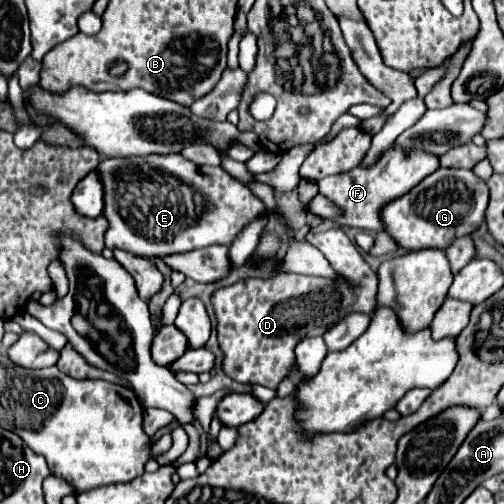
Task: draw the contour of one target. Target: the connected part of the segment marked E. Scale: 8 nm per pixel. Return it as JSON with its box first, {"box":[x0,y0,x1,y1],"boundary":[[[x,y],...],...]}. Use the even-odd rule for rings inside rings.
{"box":[100,154,266,258],"boundary":[[[150,154],[150,156],[128,156],[128,158],[108,158],[108,160],[102,160],[100,166],[100,176],[102,176],[102,184],[104,184],[104,216],[108,218],[110,222],[110,228],[106,232],[106,246],[116,250],[116,248],[122,248],[122,250],[128,250],[128,252],[134,252],[138,256],[148,256],[148,258],[164,258],[164,256],[170,256],[170,254],[182,254],[182,252],[190,252],[190,250],[198,250],[198,248],[206,248],[206,246],[212,246],[212,244],[226,244],[230,246],[236,238],[236,234],[254,218],[266,214],[266,206],[244,186],[240,184],[238,180],[234,180],[230,174],[226,174],[220,166],[196,166],[192,164],[190,160],[186,160],[182,154],[166,154],[166,156],[160,156],[160,154]]]}

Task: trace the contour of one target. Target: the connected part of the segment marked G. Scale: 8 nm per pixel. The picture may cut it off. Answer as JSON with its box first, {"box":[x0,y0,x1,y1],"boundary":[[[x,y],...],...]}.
{"box":[380,168,488,250],"boundary":[[[438,168],[426,176],[408,194],[388,202],[380,210],[384,232],[394,238],[400,248],[422,250],[422,248],[448,248],[456,238],[472,234],[484,222],[488,206],[488,186],[472,170]]]}

